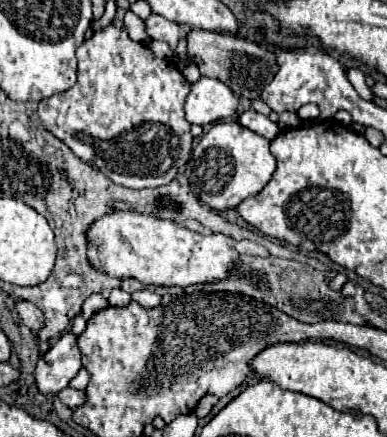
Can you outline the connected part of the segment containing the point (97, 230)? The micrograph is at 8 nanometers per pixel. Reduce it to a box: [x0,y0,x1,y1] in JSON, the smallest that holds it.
[87,212,237,286]

